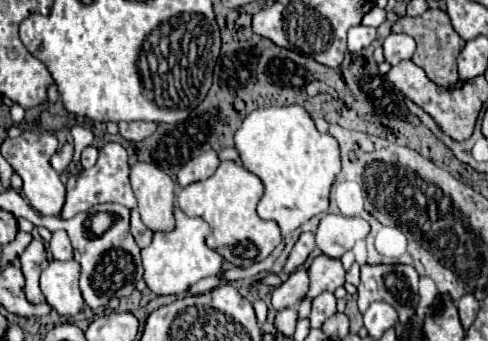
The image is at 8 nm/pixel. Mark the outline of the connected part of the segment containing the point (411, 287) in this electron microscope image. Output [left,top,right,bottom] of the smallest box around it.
[357,263,419,323]

